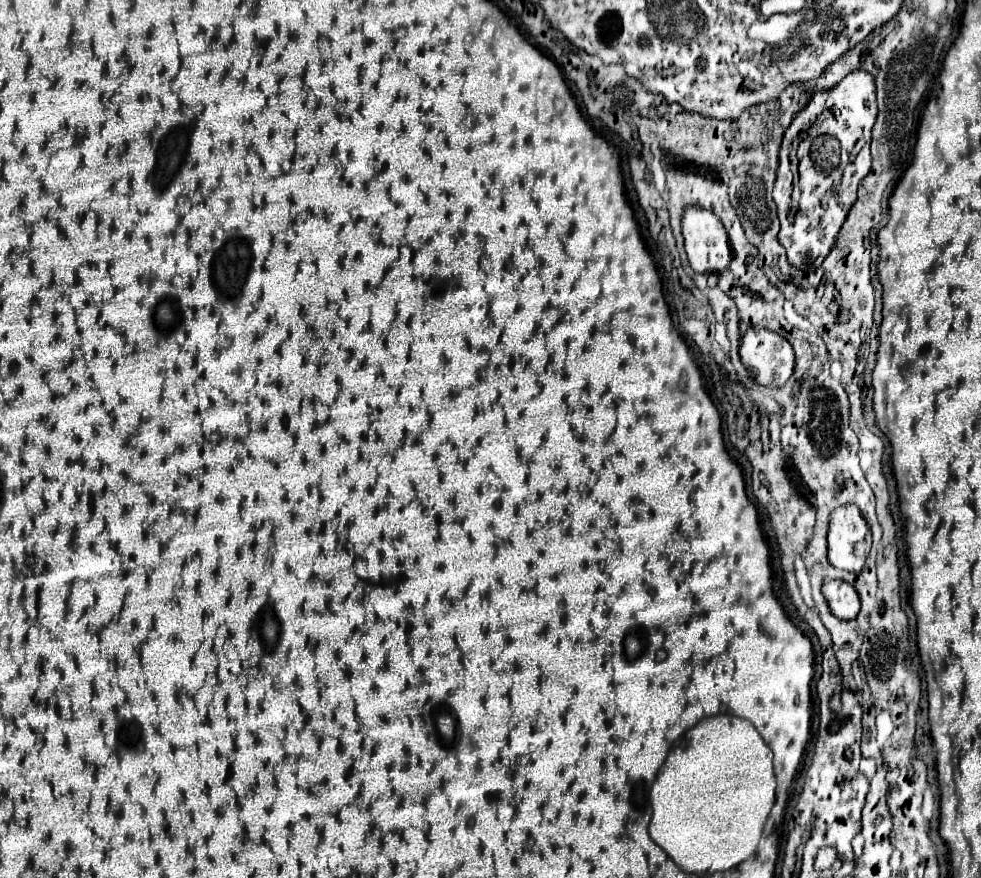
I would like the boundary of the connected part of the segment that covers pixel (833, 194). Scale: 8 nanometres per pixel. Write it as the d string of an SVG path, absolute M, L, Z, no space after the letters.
M855 70L847 74L833 88L819 90L811 96L807 106L795 114L791 126L785 130L781 152L779 152L779 168L777 180L773 188L773 200L779 208L781 232L779 244L787 250L789 262L795 268L805 266L821 266L825 256L835 244L835 236L841 230L849 208L857 198L857 186L871 170L871 130L877 118L877 94L875 94L875 78L871 72Z

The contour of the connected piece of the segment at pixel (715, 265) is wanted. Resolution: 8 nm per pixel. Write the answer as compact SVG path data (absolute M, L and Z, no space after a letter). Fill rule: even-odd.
M687 206L681 218L685 252L695 272L721 272L731 262L731 248L723 222L701 206Z

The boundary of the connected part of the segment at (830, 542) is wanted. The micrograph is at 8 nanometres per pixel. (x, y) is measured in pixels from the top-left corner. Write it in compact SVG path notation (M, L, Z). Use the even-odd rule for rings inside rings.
M855 504L839 506L827 524L827 560L841 570L859 572L871 550L871 530Z

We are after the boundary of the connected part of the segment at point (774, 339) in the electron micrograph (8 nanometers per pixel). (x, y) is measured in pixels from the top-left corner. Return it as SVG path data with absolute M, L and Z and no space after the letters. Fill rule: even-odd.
M751 326L739 336L739 356L753 382L761 386L783 386L795 368L791 344L761 326Z

